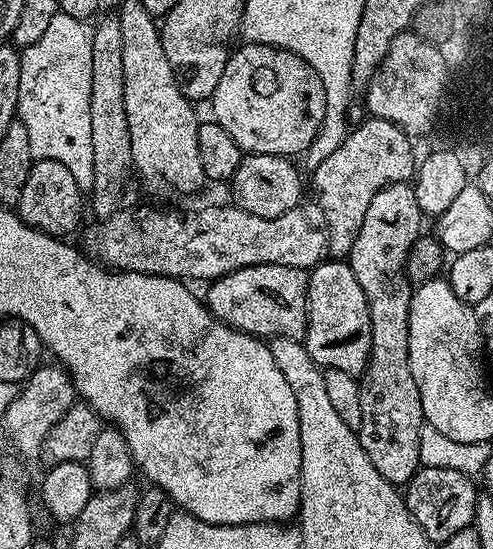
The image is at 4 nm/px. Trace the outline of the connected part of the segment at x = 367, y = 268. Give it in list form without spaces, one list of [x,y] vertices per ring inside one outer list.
[[[391,181],[380,189],[380,193],[376,193],[376,197],[372,197],[372,201],[368,204],[368,213],[364,213],[364,225],[360,225],[360,233],[356,236],[348,256],[352,273],[356,273],[356,281],[360,281],[360,289],[364,289],[364,297],[368,301],[372,333],[370,359],[358,385],[360,389],[360,425],[356,428],[358,440],[364,453],[368,453],[368,461],[376,465],[376,473],[380,473],[380,477],[395,485],[409,483],[420,466],[418,462],[420,433],[424,420],[420,405],[420,389],[416,389],[416,381],[408,365],[408,317],[412,282],[406,275],[406,262],[413,243],[423,234],[422,222],[424,216],[420,205],[416,205],[413,186],[406,181]]]

